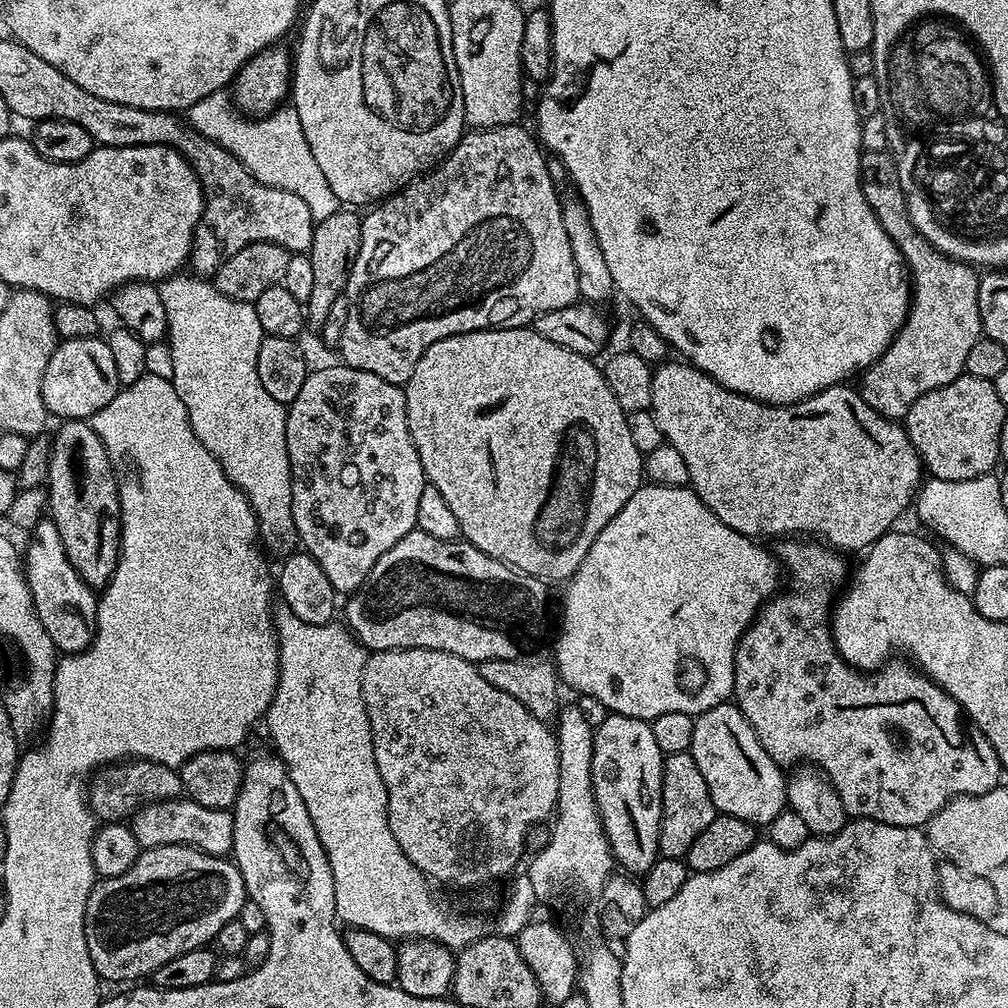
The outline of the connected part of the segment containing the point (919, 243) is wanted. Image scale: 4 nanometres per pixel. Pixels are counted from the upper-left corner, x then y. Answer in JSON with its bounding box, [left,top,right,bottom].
[858,169,984,422]

